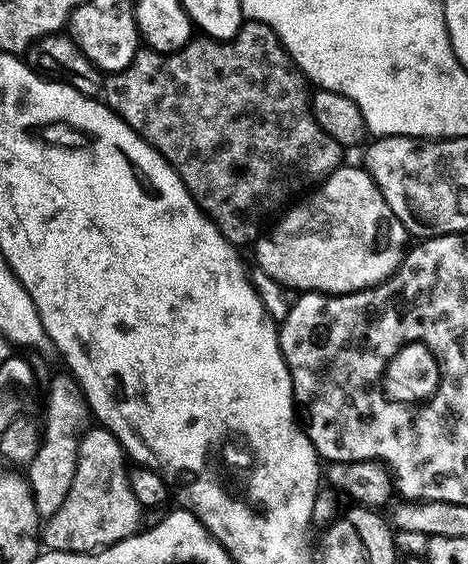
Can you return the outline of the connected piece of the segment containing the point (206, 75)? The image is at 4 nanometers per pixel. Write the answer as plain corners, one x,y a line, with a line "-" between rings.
246,20
240,31
230,41
215,41
211,37
201,35
196,39
190,39
183,48
174,53
156,53
155,50
148,47
138,48
135,59
131,59
131,63
126,69
106,76
103,100
146,143
155,147
155,151
159,151
159,155
163,155
163,159
167,159
167,163
176,171
179,179
183,179
183,183
195,199
195,203
205,212
209,220
217,224
220,233
232,245
244,247
248,241
249,245
261,237
266,228
265,217
271,216
276,209
279,209
278,211
284,210
298,196
296,193
300,189
306,188
305,190
308,190
310,187
316,186
318,182
328,177
337,166
342,164
343,147
338,141
331,139
331,135
327,135
327,131
323,131
323,127
319,127
319,123
315,123
313,113
309,109
311,93
305,88
307,88
307,82
301,76
301,70
289,58
289,52
283,47
283,43
277,38
275,31
271,31
271,27
258,21

